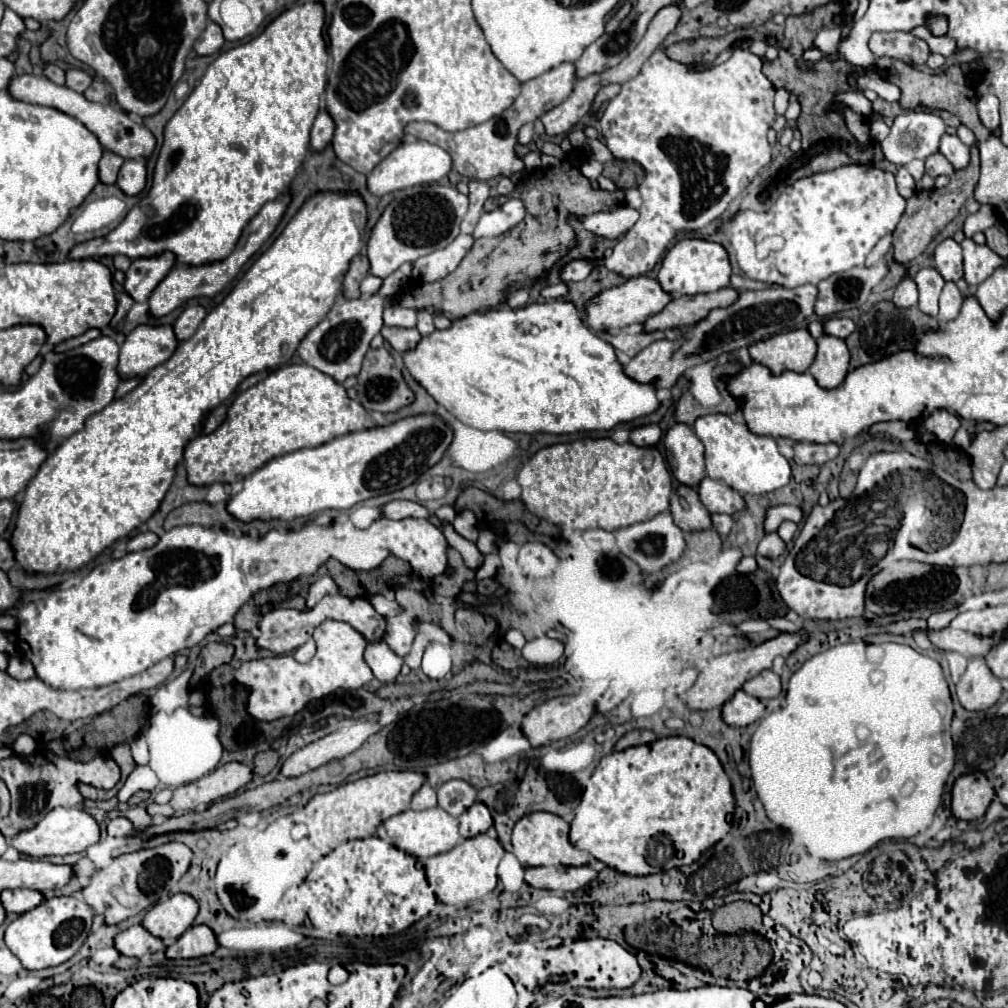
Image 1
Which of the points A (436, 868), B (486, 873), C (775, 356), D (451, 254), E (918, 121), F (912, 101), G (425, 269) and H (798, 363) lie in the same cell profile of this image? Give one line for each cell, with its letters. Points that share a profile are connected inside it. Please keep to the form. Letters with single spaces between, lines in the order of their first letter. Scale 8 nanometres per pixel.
A B
C H
D G
E
F

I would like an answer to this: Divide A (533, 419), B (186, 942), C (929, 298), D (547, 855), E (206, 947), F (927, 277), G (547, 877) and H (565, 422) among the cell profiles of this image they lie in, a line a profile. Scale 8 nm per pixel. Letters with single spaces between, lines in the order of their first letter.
A H
B E
C F
D
G

